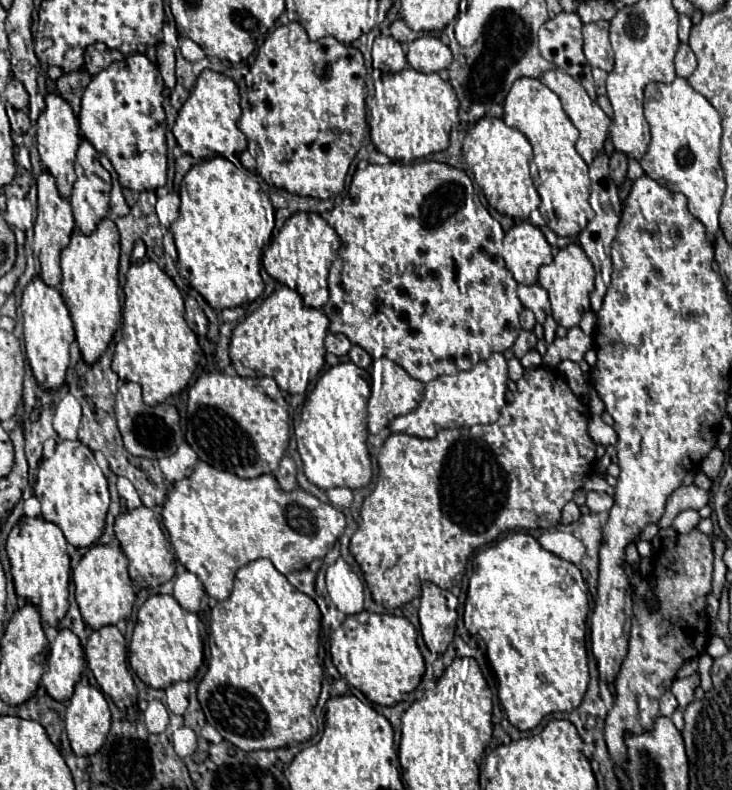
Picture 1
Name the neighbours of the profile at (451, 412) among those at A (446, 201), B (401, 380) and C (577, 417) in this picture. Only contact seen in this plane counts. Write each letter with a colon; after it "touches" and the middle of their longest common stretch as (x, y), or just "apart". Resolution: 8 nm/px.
A: touches (465, 369)
B: touches (410, 411)
C: touches (450, 427)

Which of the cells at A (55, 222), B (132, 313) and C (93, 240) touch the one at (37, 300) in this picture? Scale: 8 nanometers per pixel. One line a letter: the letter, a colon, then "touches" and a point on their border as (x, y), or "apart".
A: touches (46, 282)
B: apart
C: touches (68, 312)

